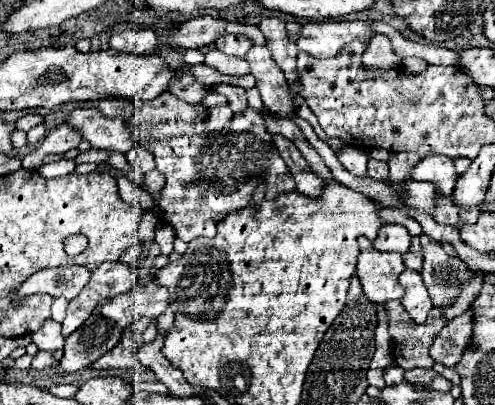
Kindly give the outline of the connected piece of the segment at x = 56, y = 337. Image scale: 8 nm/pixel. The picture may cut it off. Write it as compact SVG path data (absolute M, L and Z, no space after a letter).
M50 320L42 326L40 332L32 334L32 342L38 346L38 350L62 350L64 348L64 336L60 332L60 324Z

